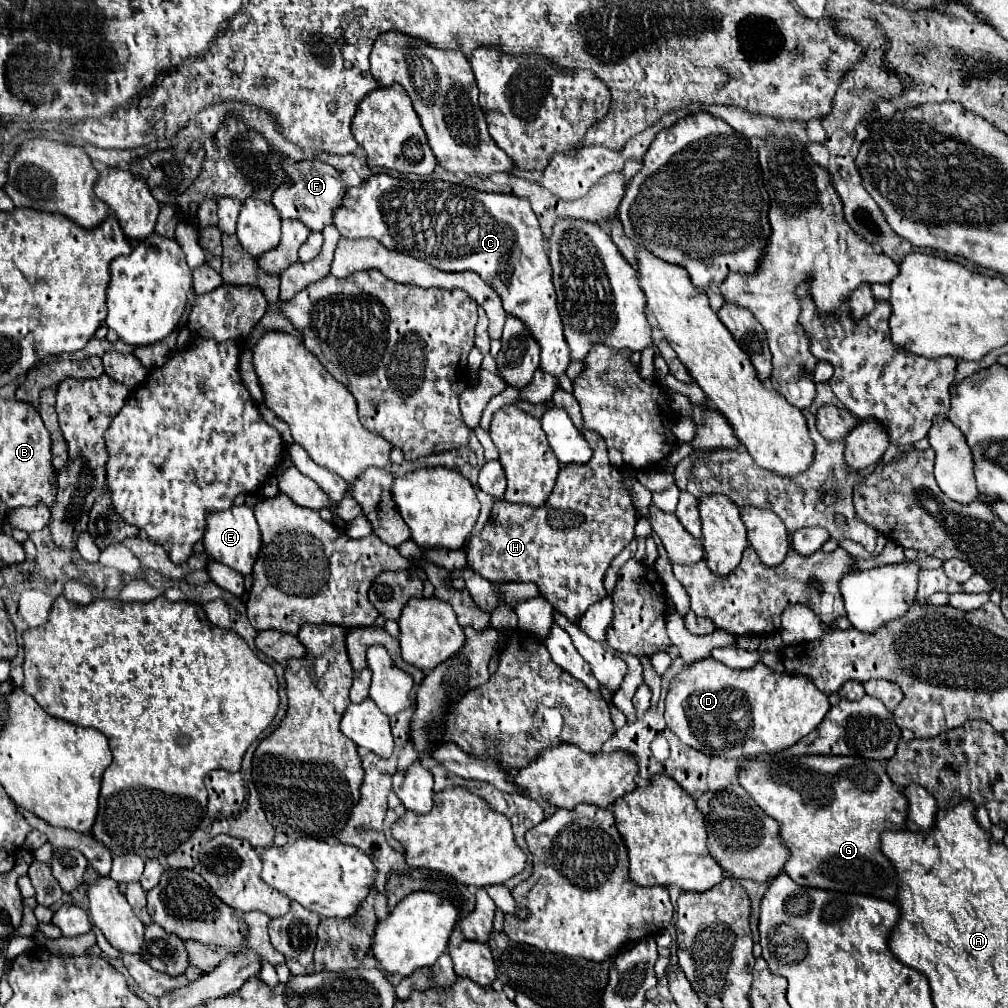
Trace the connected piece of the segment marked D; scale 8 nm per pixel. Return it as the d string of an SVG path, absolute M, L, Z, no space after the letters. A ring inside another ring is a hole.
M707 656L701 662L689 664L677 674L665 696L665 722L667 726L679 736L679 740L707 756L723 756L727 760L741 760L757 754L779 752L793 744L797 744L803 736L815 730L825 714L829 712L831 704L827 694L817 690L811 678L801 674L779 674L765 664L751 670L731 670L715 658Z

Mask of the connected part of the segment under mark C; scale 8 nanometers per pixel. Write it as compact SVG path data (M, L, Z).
M373 174L359 186L347 190L341 208L335 210L333 224L345 238L351 238L351 240L373 238L389 250L399 250L439 270L477 272L501 296L505 312L511 316L517 316L529 326L531 334L541 346L543 372L553 374L553 376L565 374L567 366L571 364L569 346L565 342L563 324L561 324L559 310L557 310L555 288L551 282L551 264L545 252L547 250L545 238L543 238L543 232L539 230L539 222L527 198L519 198L513 194L501 194L501 192L481 192L481 190L465 188L465 186L459 186L459 194L455 194L453 186L443 180L411 182L411 180L393 178L389 174Z

